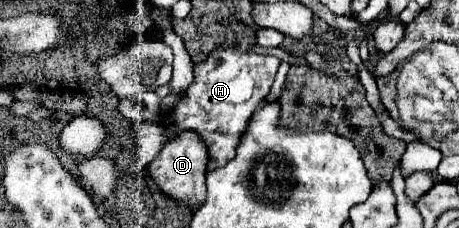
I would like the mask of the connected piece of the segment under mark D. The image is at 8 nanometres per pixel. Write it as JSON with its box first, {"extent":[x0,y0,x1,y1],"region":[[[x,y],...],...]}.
{"extent":[148,130,210,210],"region":[[[182,130],[176,138],[170,138],[168,142],[164,142],[162,150],[150,162],[148,170],[164,194],[188,204],[190,210],[196,210],[206,196],[204,174],[206,174],[208,162],[210,162],[208,148],[204,146],[204,140],[200,138],[200,134],[196,134],[194,130]]]}

